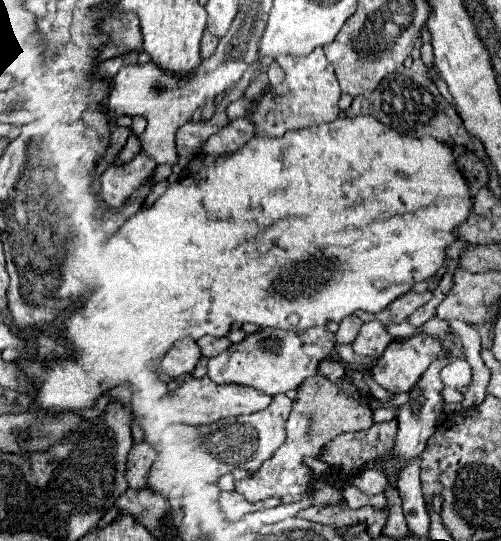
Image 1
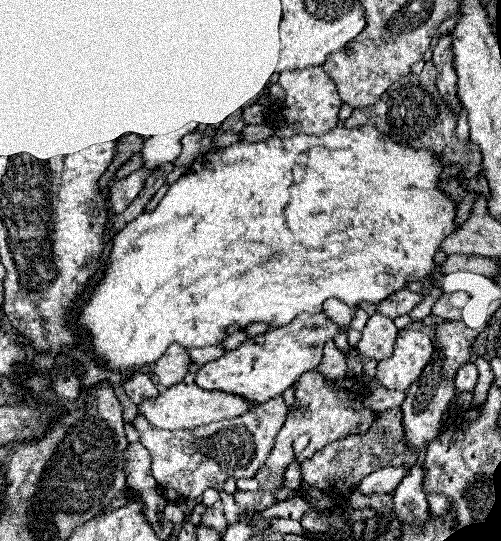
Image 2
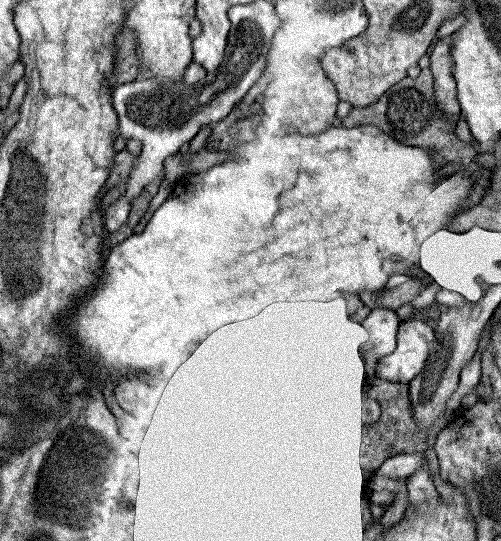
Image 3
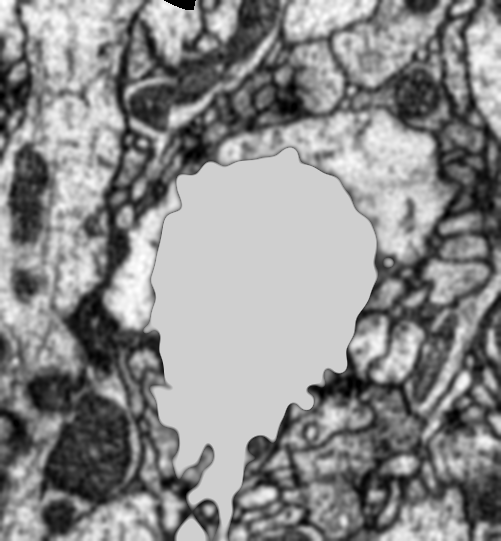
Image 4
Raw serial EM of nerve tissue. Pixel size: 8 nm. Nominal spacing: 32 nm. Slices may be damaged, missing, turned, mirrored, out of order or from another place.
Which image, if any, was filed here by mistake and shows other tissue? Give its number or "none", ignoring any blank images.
none

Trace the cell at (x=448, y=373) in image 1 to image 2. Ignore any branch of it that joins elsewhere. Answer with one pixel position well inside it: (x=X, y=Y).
(x=469, y=375)

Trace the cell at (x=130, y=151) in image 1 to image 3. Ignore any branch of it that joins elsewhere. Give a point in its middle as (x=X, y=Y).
(x=110, y=197)

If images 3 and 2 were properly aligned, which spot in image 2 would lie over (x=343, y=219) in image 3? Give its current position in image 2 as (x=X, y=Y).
(x=350, y=215)

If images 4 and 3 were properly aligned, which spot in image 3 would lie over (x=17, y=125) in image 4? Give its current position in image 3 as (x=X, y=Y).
(x=11, y=126)

